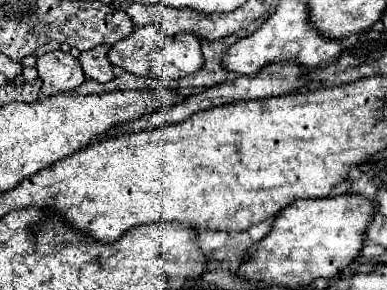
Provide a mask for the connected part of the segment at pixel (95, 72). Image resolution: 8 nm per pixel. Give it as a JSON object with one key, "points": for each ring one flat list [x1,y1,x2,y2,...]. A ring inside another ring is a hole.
{"points":[[98,45,90,51,80,53,78,59,80,59,82,69,84,69,88,79,94,79,94,81,100,81,100,83,108,83,108,81,114,79,114,65,106,57,108,49,110,47,106,47,106,45]]}

